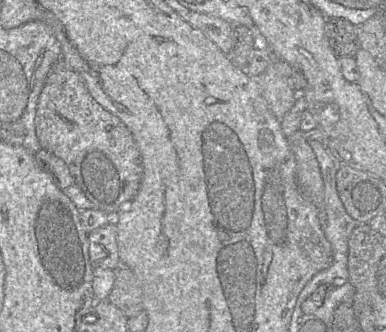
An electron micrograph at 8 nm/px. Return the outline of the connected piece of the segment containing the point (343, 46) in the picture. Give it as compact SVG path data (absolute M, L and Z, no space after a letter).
M326 18L325 34L338 57L350 57L360 49L357 26L343 18Z

